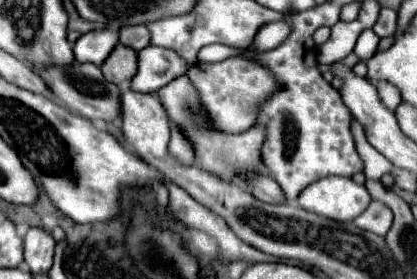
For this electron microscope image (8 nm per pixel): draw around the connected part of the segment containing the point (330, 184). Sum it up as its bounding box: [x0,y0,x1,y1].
[299,175,371,221]

